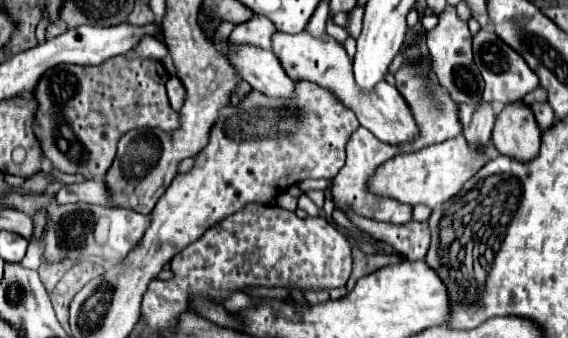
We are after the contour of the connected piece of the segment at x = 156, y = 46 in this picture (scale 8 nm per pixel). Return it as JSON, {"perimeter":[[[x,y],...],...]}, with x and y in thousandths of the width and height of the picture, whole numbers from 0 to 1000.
{"perimeter":[[[252,107],[248,130],[241,130],[238,148],[241,148],[245,166],[252,166],[252,172],[273,172],[273,178],[283,178],[283,183],[287,183],[287,172],[298,160],[290,124],[280,118],[280,112],[269,112],[269,107]]]}

